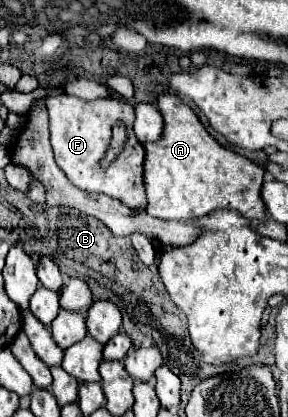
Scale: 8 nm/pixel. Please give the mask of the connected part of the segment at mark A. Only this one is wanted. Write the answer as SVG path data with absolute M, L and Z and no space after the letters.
M173 93L157 95L157 109L163 115L163 133L157 141L145 143L143 179L147 191L147 213L159 219L191 221L215 209L235 209L247 219L267 219L261 201L265 169L251 159L233 153L207 133L199 117Z

